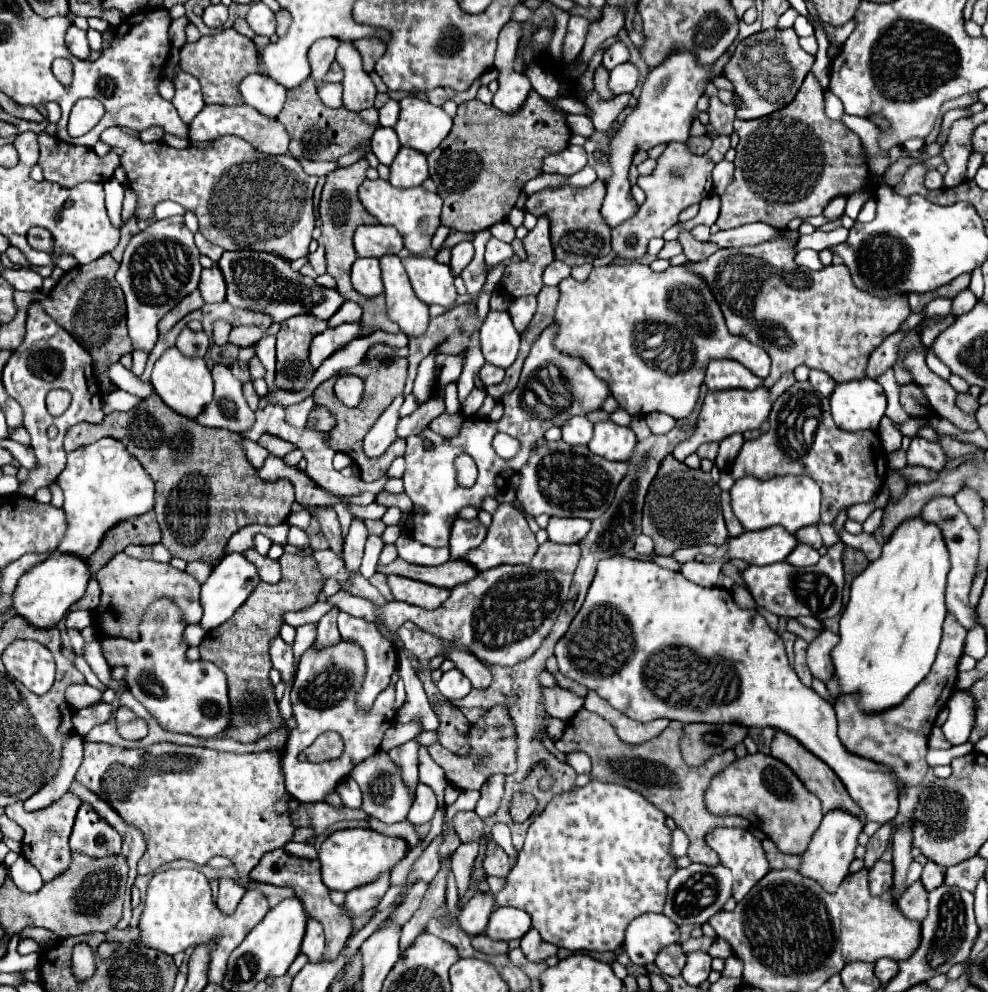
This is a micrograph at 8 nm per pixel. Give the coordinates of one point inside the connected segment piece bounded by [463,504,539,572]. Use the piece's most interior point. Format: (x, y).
(509, 541)

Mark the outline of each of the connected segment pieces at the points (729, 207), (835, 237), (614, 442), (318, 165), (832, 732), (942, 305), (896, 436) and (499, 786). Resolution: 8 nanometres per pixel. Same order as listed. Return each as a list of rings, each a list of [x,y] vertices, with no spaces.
[[[807,74],[791,104],[761,120],[735,120],[733,128],[739,134],[739,144],[735,156],[735,178],[721,196],[721,214],[717,218],[717,226],[721,230],[751,222],[765,222],[775,228],[785,228],[793,218],[819,216],[831,198],[849,196],[861,190],[867,182],[869,172],[861,158],[861,140],[839,120],[829,120],[825,116],[823,90],[813,74]]]
[[[837,228],[833,232],[821,232],[821,230],[815,230],[813,234],[809,236],[801,236],[801,240],[797,242],[797,250],[801,248],[813,248],[815,252],[821,252],[825,248],[831,248],[835,244],[841,244],[845,242],[849,236],[849,230],[847,228]]]
[[[607,420],[607,422],[595,424],[595,432],[589,442],[589,450],[599,454],[601,458],[625,462],[631,458],[635,444],[637,444],[637,438],[631,428],[619,426]]]
[[[311,160],[301,162],[301,166],[307,174],[313,174],[313,176],[327,176],[339,168],[337,162],[311,162]]]
[[[611,556],[599,562],[597,566],[597,574],[589,586],[585,604],[581,606],[581,610],[577,612],[577,618],[571,622],[567,634],[555,644],[555,658],[559,662],[559,672],[565,674],[567,678],[575,680],[577,684],[585,686],[587,690],[597,692],[601,698],[605,698],[613,708],[617,708],[619,712],[623,712],[625,716],[639,720],[639,722],[649,722],[649,720],[657,720],[657,718],[667,718],[667,720],[677,720],[683,724],[691,724],[691,722],[707,722],[707,724],[741,724],[747,728],[773,728],[773,730],[781,730],[789,736],[793,736],[803,748],[807,748],[811,754],[815,754],[817,758],[821,758],[837,776],[839,780],[845,784],[849,796],[861,806],[861,810],[867,814],[867,820],[885,824],[891,822],[899,810],[899,792],[901,792],[901,784],[899,778],[895,776],[895,772],[889,766],[877,764],[873,760],[861,758],[857,754],[851,754],[845,746],[841,746],[841,740],[837,736],[837,718],[835,718],[835,710],[833,704],[823,700],[817,692],[813,692],[811,688],[803,686],[803,682],[797,678],[795,670],[789,666],[787,654],[785,654],[785,646],[783,640],[777,632],[773,632],[769,628],[769,624],[765,622],[765,618],[757,612],[757,610],[747,610],[747,608],[739,608],[737,602],[733,600],[729,590],[723,588],[703,588],[697,586],[693,582],[689,582],[681,572],[673,572],[667,568],[657,566],[651,560],[633,560],[633,558],[625,558],[625,556]]]
[[[935,298],[933,302],[929,302],[923,310],[923,322],[937,318],[937,316],[947,316],[951,312],[951,300],[949,298]]]
[[[883,426],[879,434],[881,434],[881,442],[883,442],[885,452],[895,452],[901,448],[901,432],[897,428]]]
[[[495,774],[491,776],[483,788],[481,788],[481,798],[475,806],[475,814],[479,818],[489,818],[495,814],[495,810],[499,808],[501,804],[501,798],[503,798],[503,792],[505,792],[505,776],[501,774]]]

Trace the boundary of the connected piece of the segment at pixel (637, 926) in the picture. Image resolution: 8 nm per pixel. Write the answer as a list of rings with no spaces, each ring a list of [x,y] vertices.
[[[643,914],[635,918],[623,940],[623,950],[633,964],[651,964],[663,946],[679,940],[679,926],[665,914]]]

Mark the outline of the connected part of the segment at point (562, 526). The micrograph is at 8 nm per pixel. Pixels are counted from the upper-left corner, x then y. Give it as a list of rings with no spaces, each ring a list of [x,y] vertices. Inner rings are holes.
[[[551,518],[547,534],[555,544],[577,544],[587,536],[589,526],[591,522],[585,518]]]

